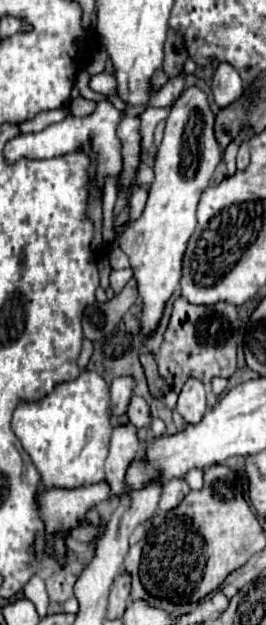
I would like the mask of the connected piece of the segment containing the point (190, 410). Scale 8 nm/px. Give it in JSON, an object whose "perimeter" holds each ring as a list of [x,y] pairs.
{"perimeter":[[[189,378],[179,392],[179,400],[177,400],[175,410],[185,418],[185,422],[189,422],[189,424],[199,422],[201,416],[207,412],[205,384],[197,378]]]}

